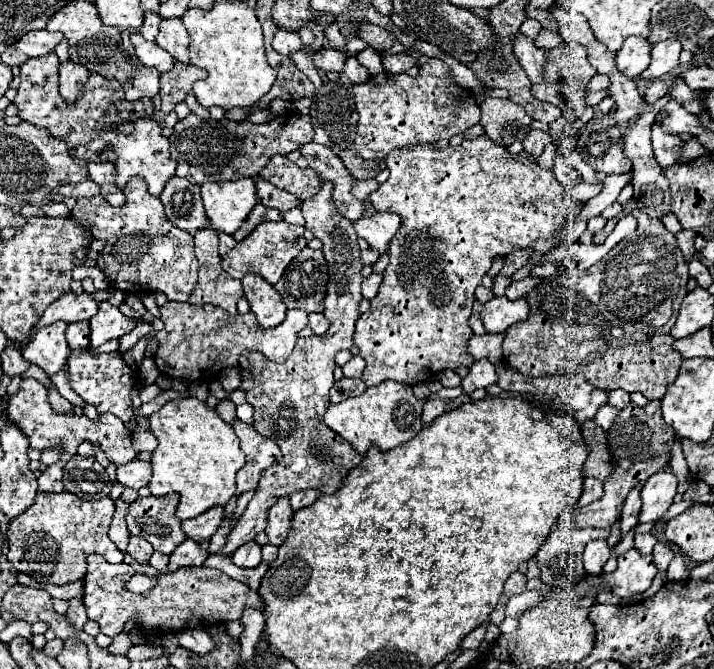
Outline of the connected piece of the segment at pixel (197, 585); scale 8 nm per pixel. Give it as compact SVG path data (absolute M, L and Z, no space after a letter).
M91 554L87 558L87 574L83 588L83 604L89 620L95 620L101 626L101 632L107 636L117 636L125 622L137 616L141 634L157 634L157 632L179 632L187 628L207 628L225 624L231 620L239 620L245 608L263 610L265 602L261 596L243 586L239 580L225 576L219 570L211 568L183 568L177 572L163 572L157 580L157 586L143 592L133 594L125 588L123 582L125 564L109 564L103 556Z

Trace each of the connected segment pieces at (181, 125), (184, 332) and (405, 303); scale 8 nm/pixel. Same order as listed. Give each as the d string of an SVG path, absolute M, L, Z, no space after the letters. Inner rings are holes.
M189 114L185 120L179 120L169 136L171 142L171 160L177 162L177 176L183 176L195 184L205 182L223 182L253 178L275 154L289 154L299 150L303 144L313 140L313 126L309 116L283 114L273 118L267 124L253 122L231 122L223 120L201 120L195 114Z
M167 302L161 306L163 330L155 334L159 348L155 354L155 364L163 376L207 382L215 378L221 370L237 366L243 350L259 350L271 362L283 362L297 342L297 334L307 326L309 314L305 310L289 310L287 318L275 328L263 328L255 314L235 314L229 316L223 308L211 304L189 304L189 302Z
M485 134L475 140L465 140L461 146L437 148L433 144L417 144L415 148L397 148L385 162L391 176L369 200L377 210L399 214L401 226L389 246L391 262L379 294L371 300L369 312L357 320L353 344L361 350L359 356L367 364L361 376L367 386L385 380L415 386L441 370L455 370L459 364L471 366L473 356L467 352L467 342L473 332L467 320L475 302L475 288L487 274L491 260L495 256L507 256L517 248L533 248L533 242L551 238L565 216L575 218L583 204L567 200L565 188L553 170L543 170L531 154L521 152L511 156ZM429 262L445 262L447 270L443 270L443 278L433 274L431 284L423 288L423 270L427 270Z

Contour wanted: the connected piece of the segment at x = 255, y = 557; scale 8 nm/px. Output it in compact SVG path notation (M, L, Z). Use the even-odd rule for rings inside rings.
M257 542L243 544L239 550L235 550L231 560L239 568L257 568L261 564L261 546L257 546Z

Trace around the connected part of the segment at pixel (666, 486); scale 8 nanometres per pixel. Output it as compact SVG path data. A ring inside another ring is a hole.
M671 468L659 470L655 476L651 476L641 492L643 508L639 514L639 522L659 520L673 504L675 494L677 494L677 478L671 472Z

